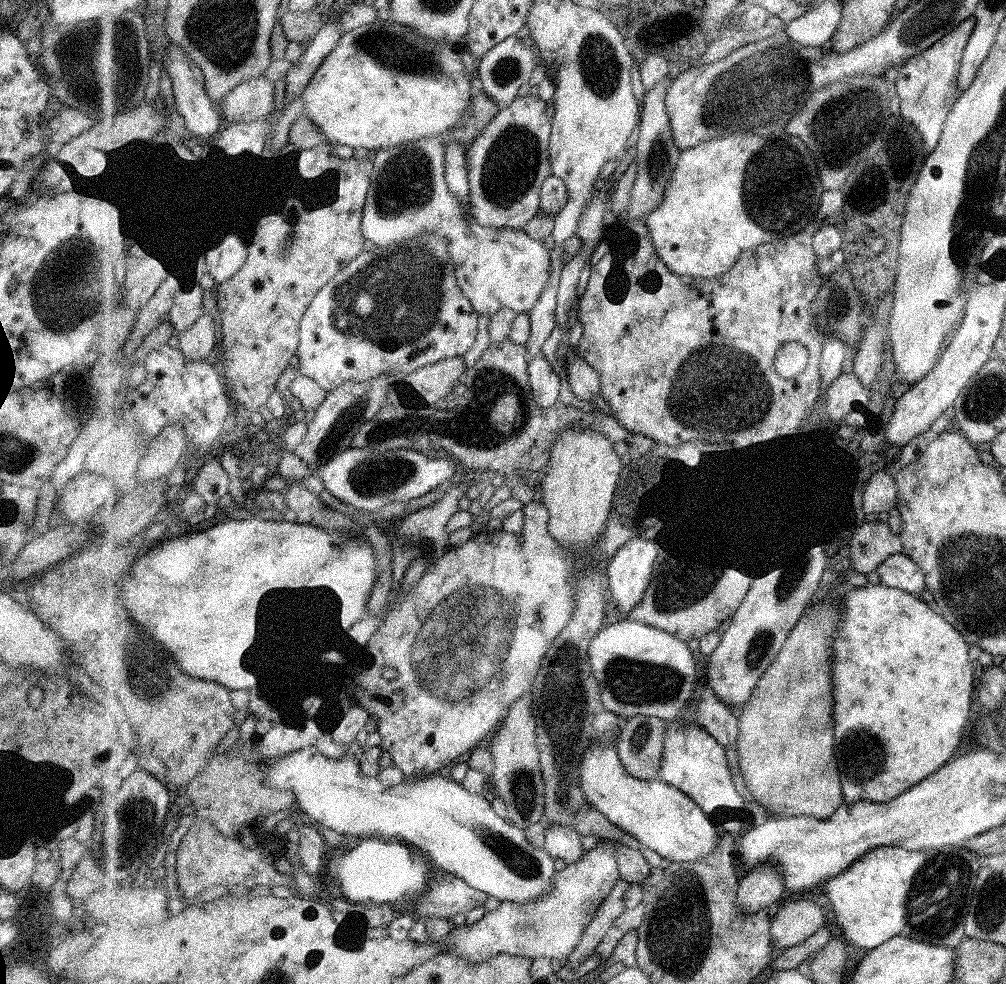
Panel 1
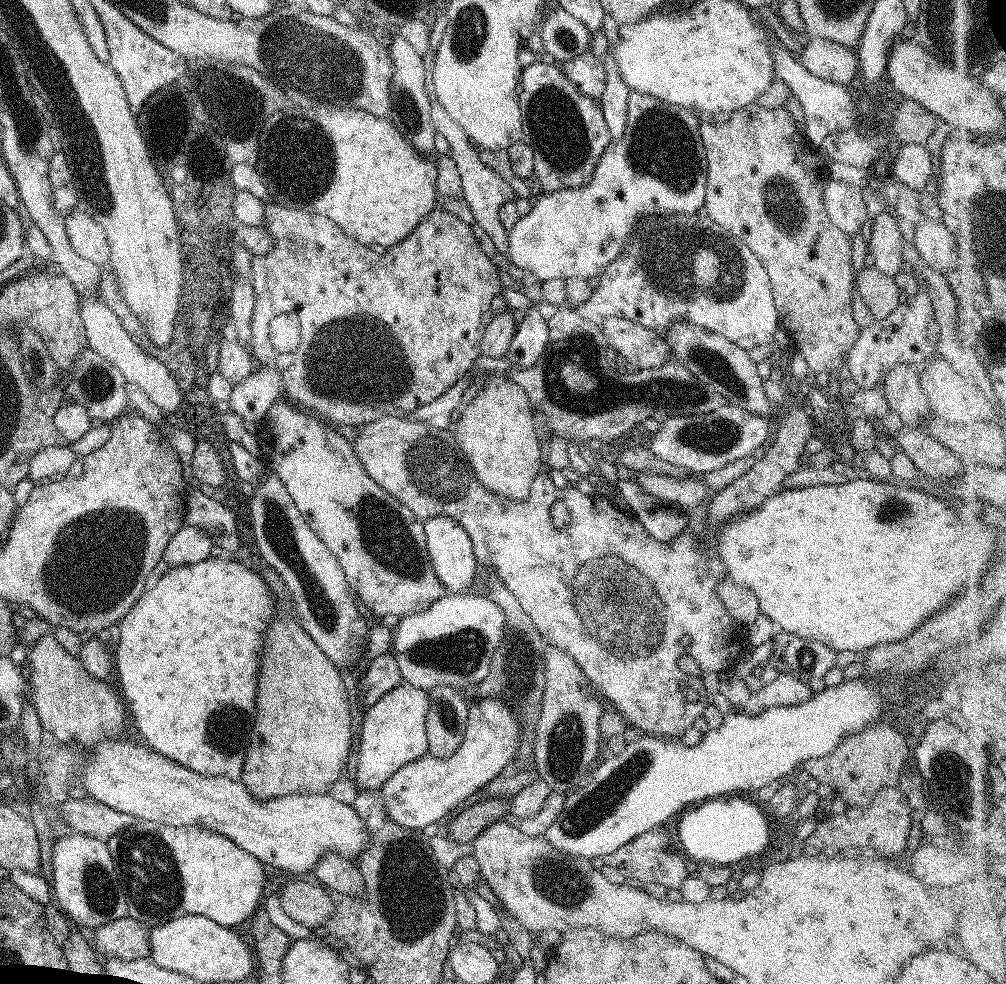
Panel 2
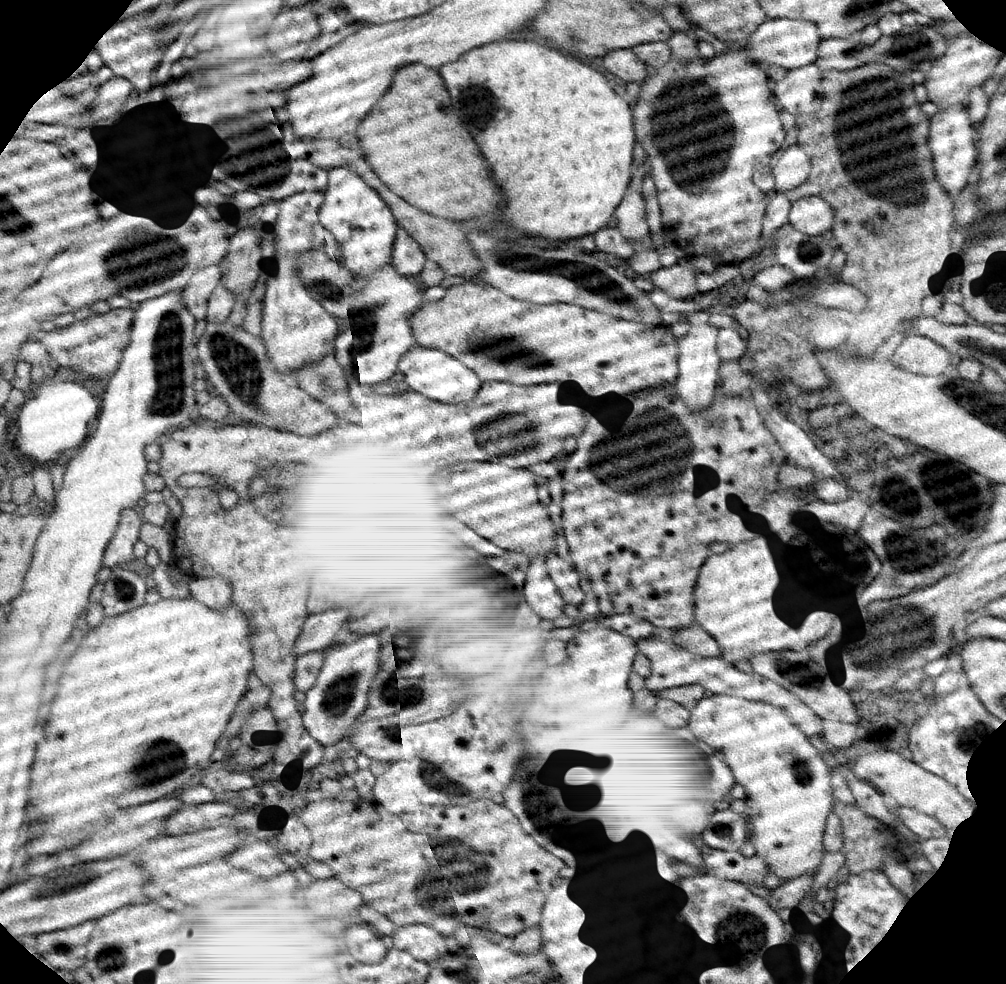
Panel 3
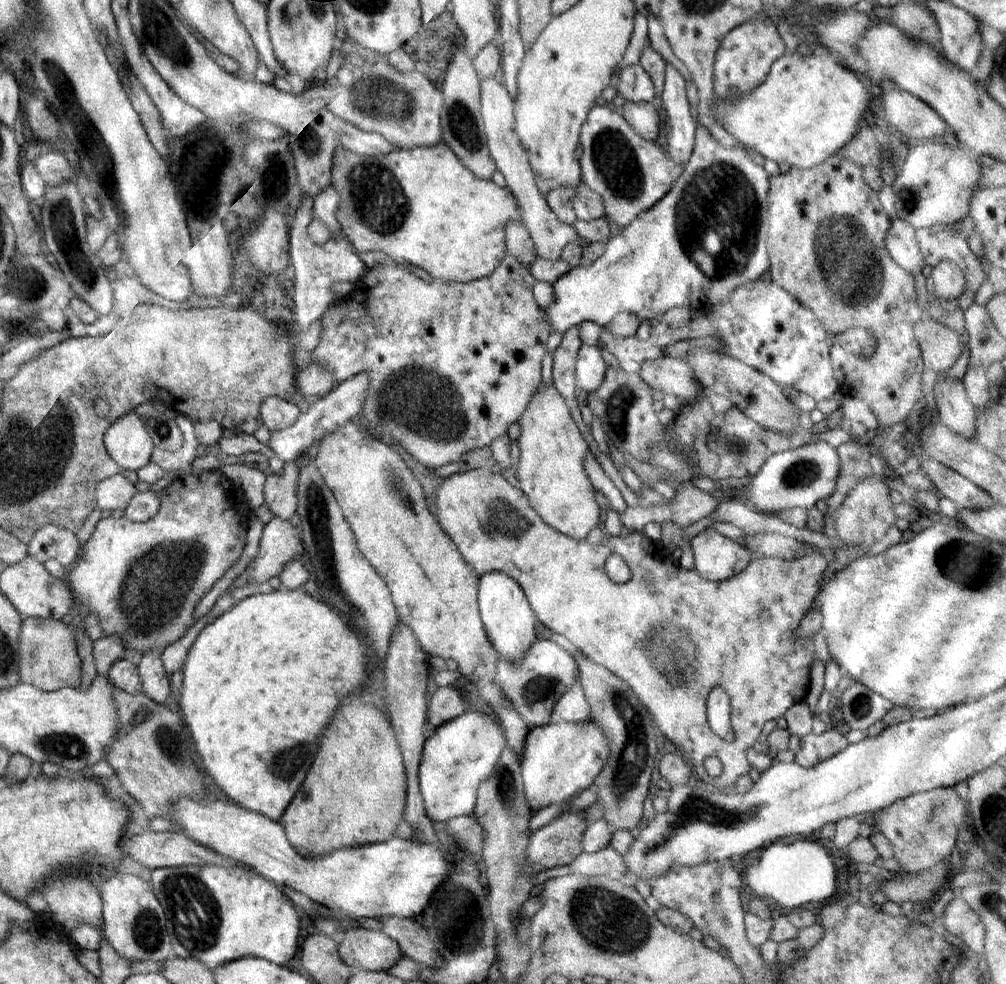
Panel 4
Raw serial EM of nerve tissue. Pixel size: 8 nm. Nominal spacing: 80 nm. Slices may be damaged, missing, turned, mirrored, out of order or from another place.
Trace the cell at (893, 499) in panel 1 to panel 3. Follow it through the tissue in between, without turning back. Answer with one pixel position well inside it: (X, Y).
(678, 281)

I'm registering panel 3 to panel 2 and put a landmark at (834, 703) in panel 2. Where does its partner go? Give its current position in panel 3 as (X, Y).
(73, 577)

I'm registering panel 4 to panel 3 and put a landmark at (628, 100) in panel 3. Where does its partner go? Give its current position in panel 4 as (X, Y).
(175, 660)

